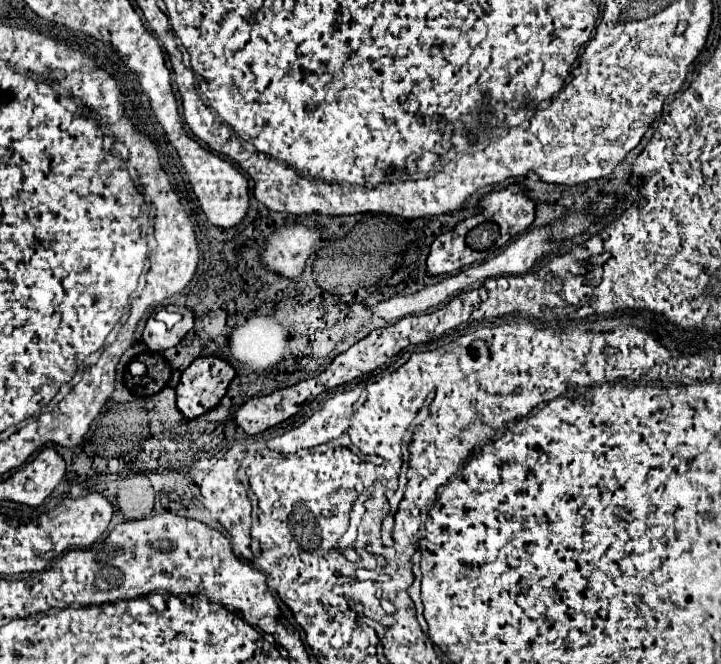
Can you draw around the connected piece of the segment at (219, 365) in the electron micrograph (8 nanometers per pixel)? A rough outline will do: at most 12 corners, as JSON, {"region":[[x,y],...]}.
{"region":[[217,357],[195,359],[177,385],[177,409],[195,419],[235,377]]}

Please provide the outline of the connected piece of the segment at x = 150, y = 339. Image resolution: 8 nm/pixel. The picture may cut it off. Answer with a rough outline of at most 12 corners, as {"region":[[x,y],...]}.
{"region":[[181,307],[183,319],[167,329],[147,319],[143,341],[151,351],[175,347],[193,327],[193,311]]}

